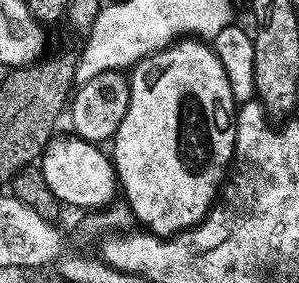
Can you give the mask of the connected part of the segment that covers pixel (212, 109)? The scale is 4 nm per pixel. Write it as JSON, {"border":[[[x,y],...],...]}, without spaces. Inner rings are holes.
{"border":[[[177,39],[157,50],[155,53],[142,57],[136,65],[132,66],[129,78],[129,102],[127,113],[123,115],[123,123],[119,123],[119,131],[111,142],[111,160],[117,175],[117,183],[120,192],[125,192],[124,204],[128,205],[129,212],[138,221],[138,226],[144,227],[148,232],[157,237],[171,237],[174,233],[181,233],[184,229],[198,225],[213,208],[213,202],[219,196],[219,190],[233,164],[233,152],[235,151],[235,131],[237,130],[237,118],[235,116],[239,105],[234,101],[231,93],[231,85],[228,83],[227,74],[223,69],[223,63],[216,57],[212,44],[200,39]]]}

